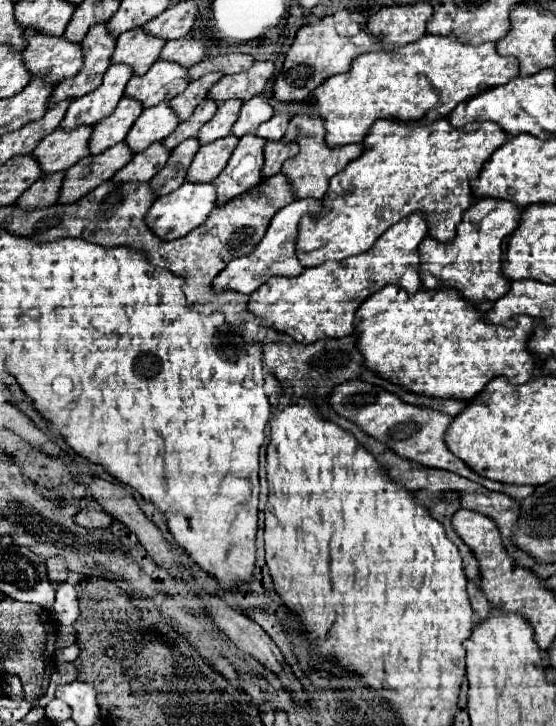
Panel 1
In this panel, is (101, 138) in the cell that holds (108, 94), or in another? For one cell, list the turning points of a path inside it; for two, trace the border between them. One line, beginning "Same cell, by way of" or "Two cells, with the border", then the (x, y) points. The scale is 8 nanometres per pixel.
Two cells, with the border (92, 126), (102, 121), (102, 119), (109, 117), (114, 112), (114, 109), (116, 109), (118, 103), (120, 102), (120, 99), (123, 96)

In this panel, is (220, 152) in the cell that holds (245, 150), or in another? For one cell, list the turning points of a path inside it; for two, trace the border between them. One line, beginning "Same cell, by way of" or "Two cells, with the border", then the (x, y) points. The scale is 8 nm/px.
Two cells, with the border (212, 182), (228, 164), (239, 140)

